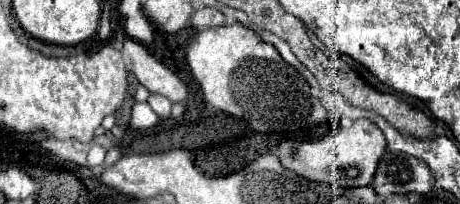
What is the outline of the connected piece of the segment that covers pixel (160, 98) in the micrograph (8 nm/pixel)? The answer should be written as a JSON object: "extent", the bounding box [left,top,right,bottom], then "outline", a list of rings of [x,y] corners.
{"extent":[148,93,172,117],"outline":[[[152,93],[152,95],[148,97],[148,103],[150,103],[150,107],[156,111],[158,117],[170,117],[172,103],[170,103],[164,95],[156,95],[156,93]]]}

